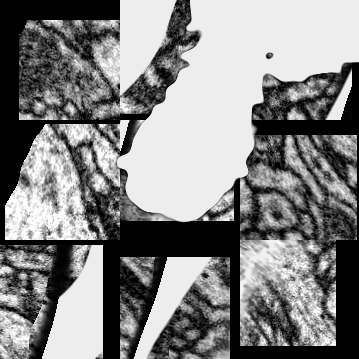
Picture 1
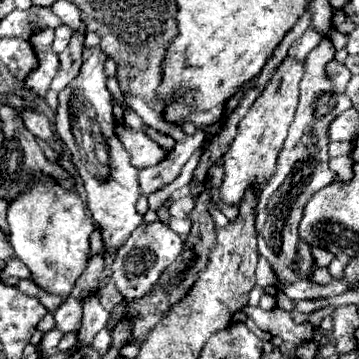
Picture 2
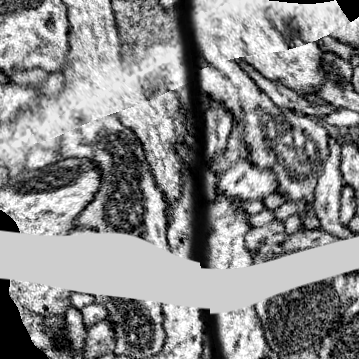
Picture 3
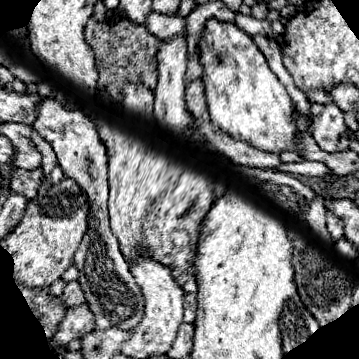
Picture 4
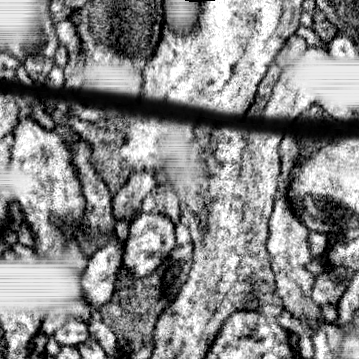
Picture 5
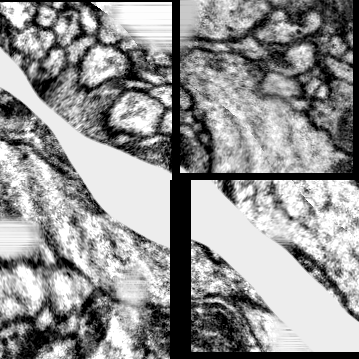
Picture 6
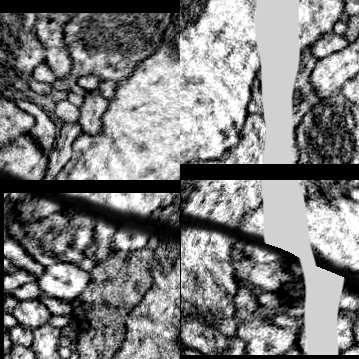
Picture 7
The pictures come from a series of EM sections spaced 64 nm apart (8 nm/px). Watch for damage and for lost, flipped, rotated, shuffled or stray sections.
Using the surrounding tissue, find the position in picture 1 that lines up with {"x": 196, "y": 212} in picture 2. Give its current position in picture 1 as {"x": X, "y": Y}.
{"x": 211, "y": 307}

